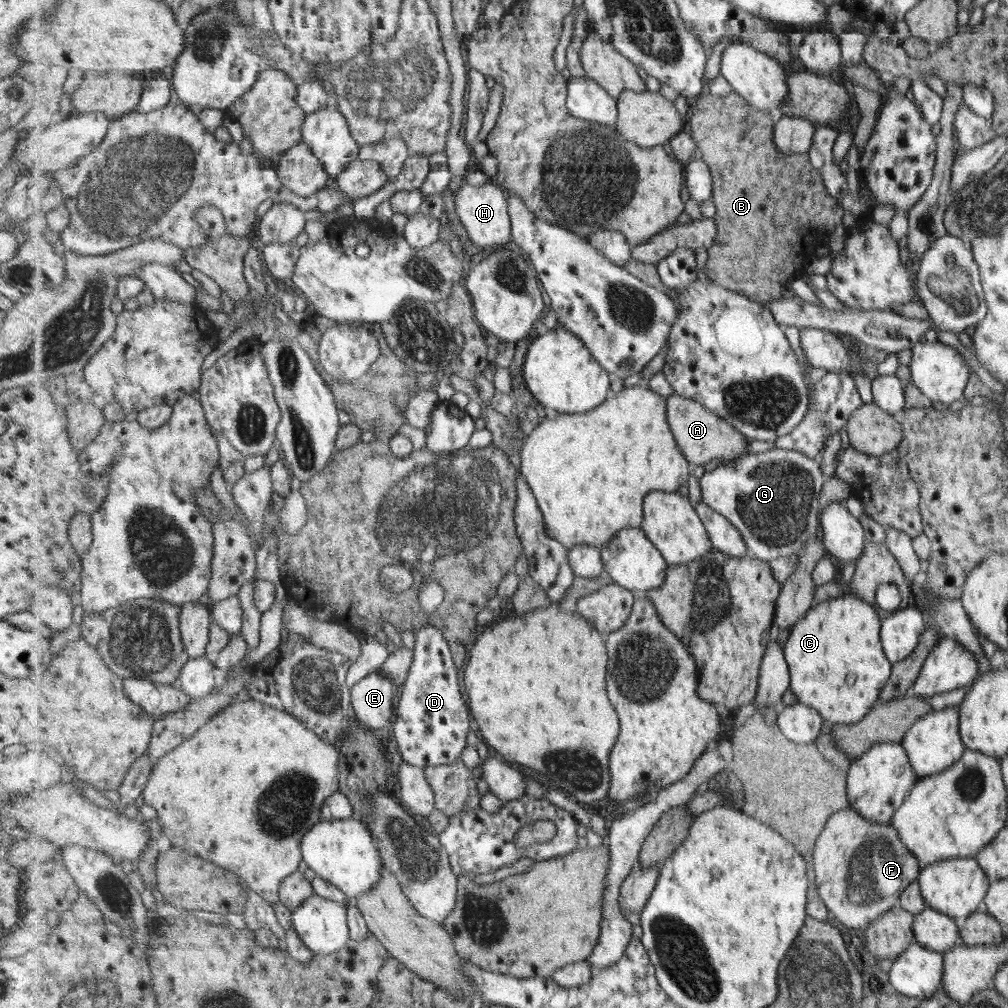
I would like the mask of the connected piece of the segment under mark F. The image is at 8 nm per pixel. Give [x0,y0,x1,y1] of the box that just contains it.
[814,806,920,930]

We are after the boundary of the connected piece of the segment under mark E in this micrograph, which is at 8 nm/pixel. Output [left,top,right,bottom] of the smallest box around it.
[352,672,397,728]

